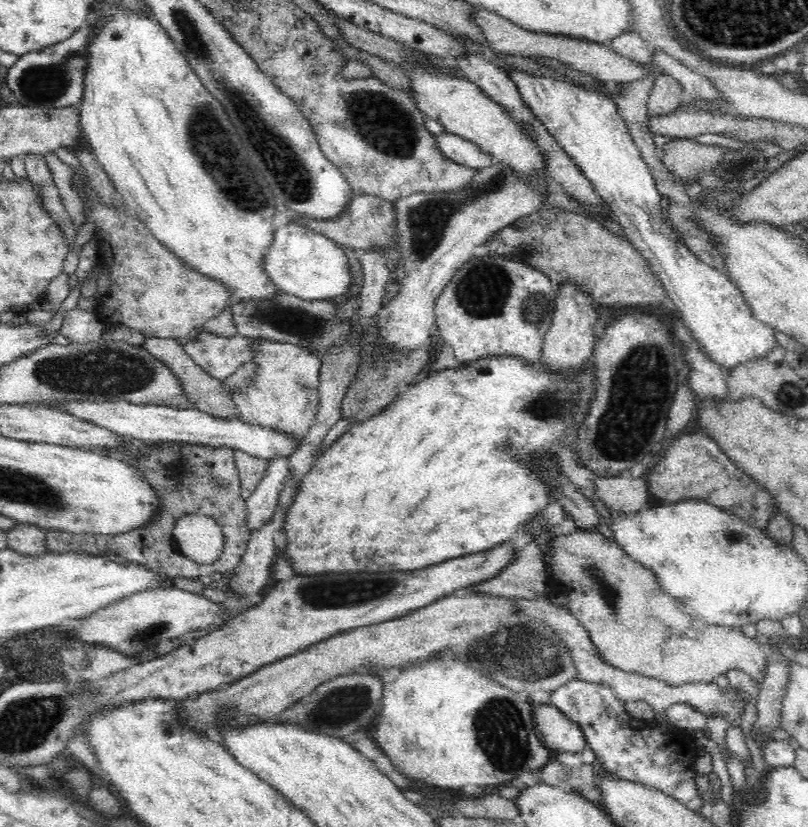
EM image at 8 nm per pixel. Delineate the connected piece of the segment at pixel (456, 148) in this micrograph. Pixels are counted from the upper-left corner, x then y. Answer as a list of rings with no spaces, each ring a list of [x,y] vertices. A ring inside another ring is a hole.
[[[450,133],[436,135],[435,138],[438,149],[440,149],[450,161],[454,161],[460,166],[471,169],[485,169],[495,163],[490,153],[482,151],[482,149],[478,147],[478,144],[466,138],[461,138]]]

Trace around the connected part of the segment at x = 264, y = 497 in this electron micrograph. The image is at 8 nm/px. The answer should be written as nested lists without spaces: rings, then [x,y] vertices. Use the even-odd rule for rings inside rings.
[[[276,456],[274,460],[268,461],[264,478],[247,498],[247,527],[250,532],[262,528],[274,516],[289,474],[288,459],[288,456]]]

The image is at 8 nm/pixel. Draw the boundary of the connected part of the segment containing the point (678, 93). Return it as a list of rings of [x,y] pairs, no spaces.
[[[663,74],[656,78],[647,102],[649,117],[676,112],[685,98],[685,91],[676,78]]]

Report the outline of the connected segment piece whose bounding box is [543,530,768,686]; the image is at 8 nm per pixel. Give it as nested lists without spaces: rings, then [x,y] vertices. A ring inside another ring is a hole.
[[[577,530],[568,535],[554,536],[551,548],[544,555],[546,574],[552,583],[564,584],[568,592],[568,606],[572,615],[588,633],[600,657],[620,670],[638,673],[662,680],[671,686],[684,684],[710,684],[718,675],[738,669],[749,674],[756,685],[767,675],[767,647],[758,645],[744,635],[738,627],[706,624],[681,610],[678,600],[662,591],[658,576],[642,564],[635,562],[610,537],[598,531]]]

